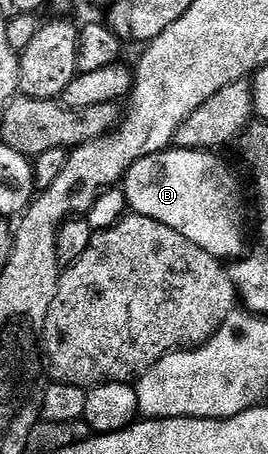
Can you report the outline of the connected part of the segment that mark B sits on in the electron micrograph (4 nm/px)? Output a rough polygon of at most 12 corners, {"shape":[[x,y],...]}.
{"shape":[[170,147],[121,181],[127,207],[222,260],[245,200],[215,152]]}

